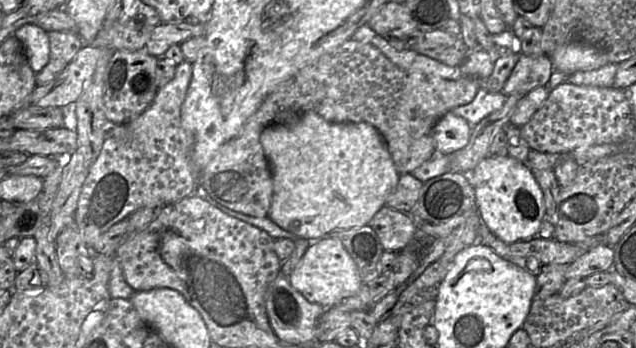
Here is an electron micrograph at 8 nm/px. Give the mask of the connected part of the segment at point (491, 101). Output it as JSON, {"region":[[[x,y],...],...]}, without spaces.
{"region":[[[480,87],[470,103],[455,107],[451,111],[456,116],[464,118],[473,128],[482,119],[498,111],[506,99],[507,96],[502,91],[492,93]]]}

